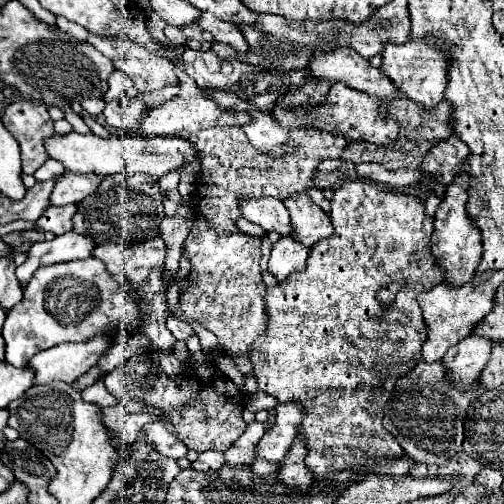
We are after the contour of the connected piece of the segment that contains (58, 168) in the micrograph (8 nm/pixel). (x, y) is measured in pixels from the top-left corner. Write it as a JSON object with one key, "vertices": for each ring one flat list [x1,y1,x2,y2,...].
{"vertices":[[48,159,36,172,35,179,38,182,47,181,65,172,64,166,53,159]]}

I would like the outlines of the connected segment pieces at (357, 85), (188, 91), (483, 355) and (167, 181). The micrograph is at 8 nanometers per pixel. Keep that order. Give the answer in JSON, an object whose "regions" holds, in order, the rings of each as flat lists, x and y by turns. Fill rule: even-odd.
{"regions":[[[337,48,331,52,315,52,313,60,309,62,311,74,341,80,349,88,367,92,369,96,381,96,385,100,391,98,405,98,401,90,397,90,395,82,385,76,379,68,373,68,369,60,361,58,353,48]],[[179,78,181,82,181,92,173,98,166,101,159,108,147,112,147,116,141,122,141,132,145,134,175,134,179,130,185,130,195,134,199,130,205,128,213,128,213,126,243,126,245,122,249,122,249,118,241,116,241,114,231,114,231,112,223,112,207,94,203,94,203,90,193,82,193,78]],[[471,334,445,354,443,364,449,370,449,378,455,382,459,390,465,390,469,382,479,378,481,370,489,362,491,350,493,350,493,340]],[[171,171,169,174,166,174,165,176,162,176,158,179,158,185,161,189,161,191,171,190,174,189,174,187,178,187,180,182,180,174,176,171]]]}

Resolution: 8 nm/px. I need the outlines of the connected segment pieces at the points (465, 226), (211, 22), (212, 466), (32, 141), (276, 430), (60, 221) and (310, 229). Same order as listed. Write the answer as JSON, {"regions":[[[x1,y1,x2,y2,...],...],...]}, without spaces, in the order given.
{"regions":[[[461,172,451,186,447,186,443,202,439,204,435,212,435,230,431,234,431,250,437,262,445,266,447,274,445,280,453,286,461,286,461,282,469,282,469,278,475,274,477,264,481,260,481,232,479,226,475,226,475,220,467,214,467,172]],[[201,12,201,18,197,20,197,24,199,24,203,30,211,32,215,42,229,44,229,46,233,46,237,52,247,52,249,46,247,46,245,38,243,38,239,26,235,26,235,24,231,24,231,22,223,22,223,20,215,18,215,16,209,14,209,12]],[[207,450,207,452,201,452,199,458,191,464,191,468,195,470,201,470,201,472,217,472,225,462,225,456,223,452,217,452,217,450]],[[19,100,5,108,1,120,21,146,23,172,33,174,47,160,43,140,53,134,53,120,47,106,43,102]],[[285,402,275,408,275,424,267,428,263,434,259,446,257,446,257,456,271,460,271,462,281,462,291,450,293,440,299,436,299,426,305,418,305,408,299,402]],[[49,206,41,218,37,220,37,230,53,232,53,234,65,234,71,230,71,214,77,210,77,206]],[[295,194,291,200,285,200,285,206,291,216,293,238,303,246,311,248,315,242,333,234,329,216,307,194]]]}

